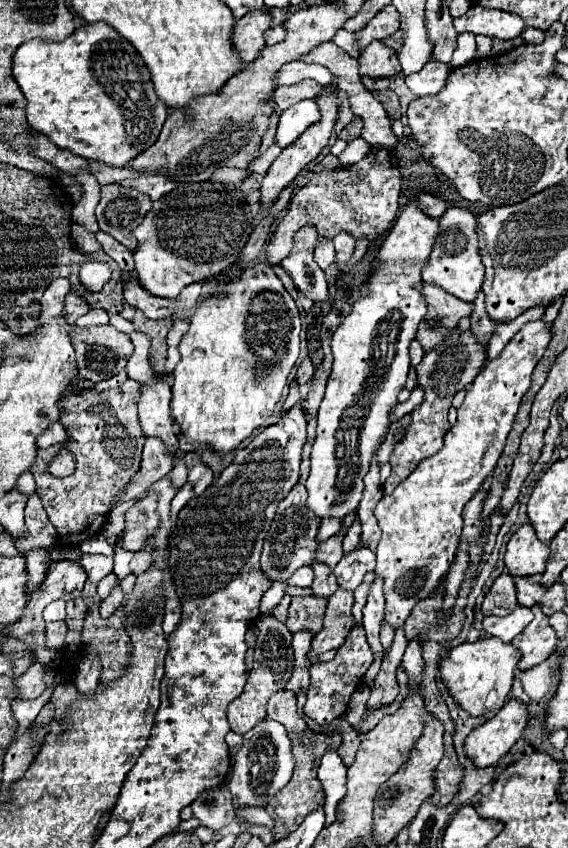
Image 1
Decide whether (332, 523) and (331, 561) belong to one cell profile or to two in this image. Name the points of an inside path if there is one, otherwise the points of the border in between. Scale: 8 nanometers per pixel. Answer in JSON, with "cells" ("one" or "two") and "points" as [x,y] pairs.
{"cells":"two","points":[[318,543],[326,542],[329,538],[331,538],[331,536],[340,533]]}

